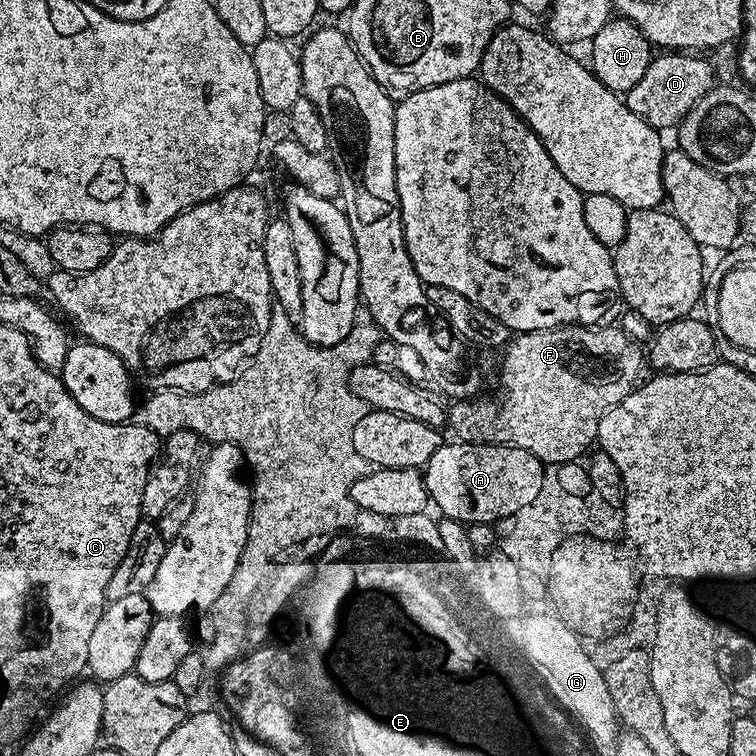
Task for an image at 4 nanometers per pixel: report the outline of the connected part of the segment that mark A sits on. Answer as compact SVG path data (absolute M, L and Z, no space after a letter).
M444 442L429 458L422 469L428 499L440 507L439 515L459 520L465 525L490 524L496 520L507 521L518 514L518 510L534 502L546 479L546 466L534 454L521 448L509 448L506 444L466 444L463 442Z

